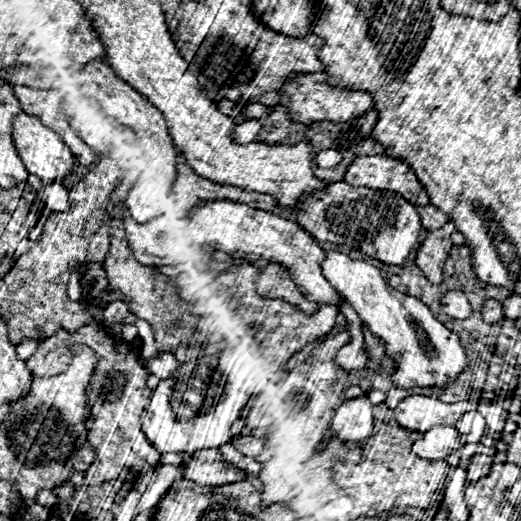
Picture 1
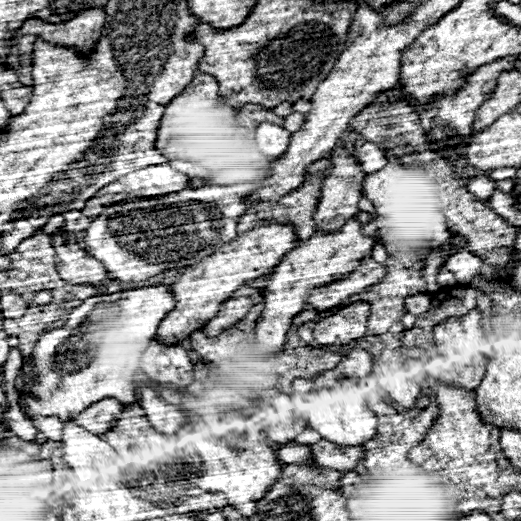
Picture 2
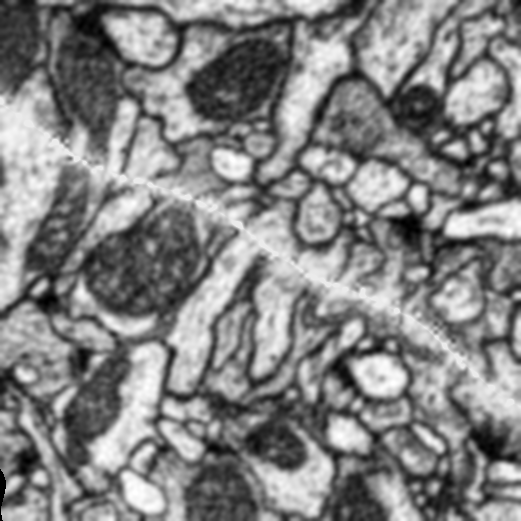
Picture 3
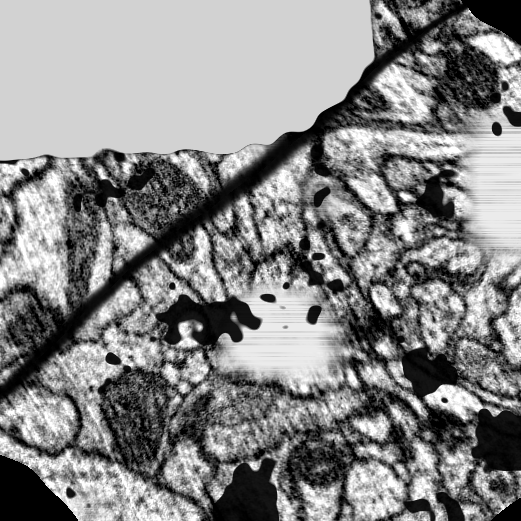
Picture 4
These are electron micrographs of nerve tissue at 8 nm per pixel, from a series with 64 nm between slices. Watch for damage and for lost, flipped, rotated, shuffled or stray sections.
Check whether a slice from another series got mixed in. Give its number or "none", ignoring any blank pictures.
none

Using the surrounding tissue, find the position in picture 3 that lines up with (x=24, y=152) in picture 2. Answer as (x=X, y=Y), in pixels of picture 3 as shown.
(x=0, y=221)

